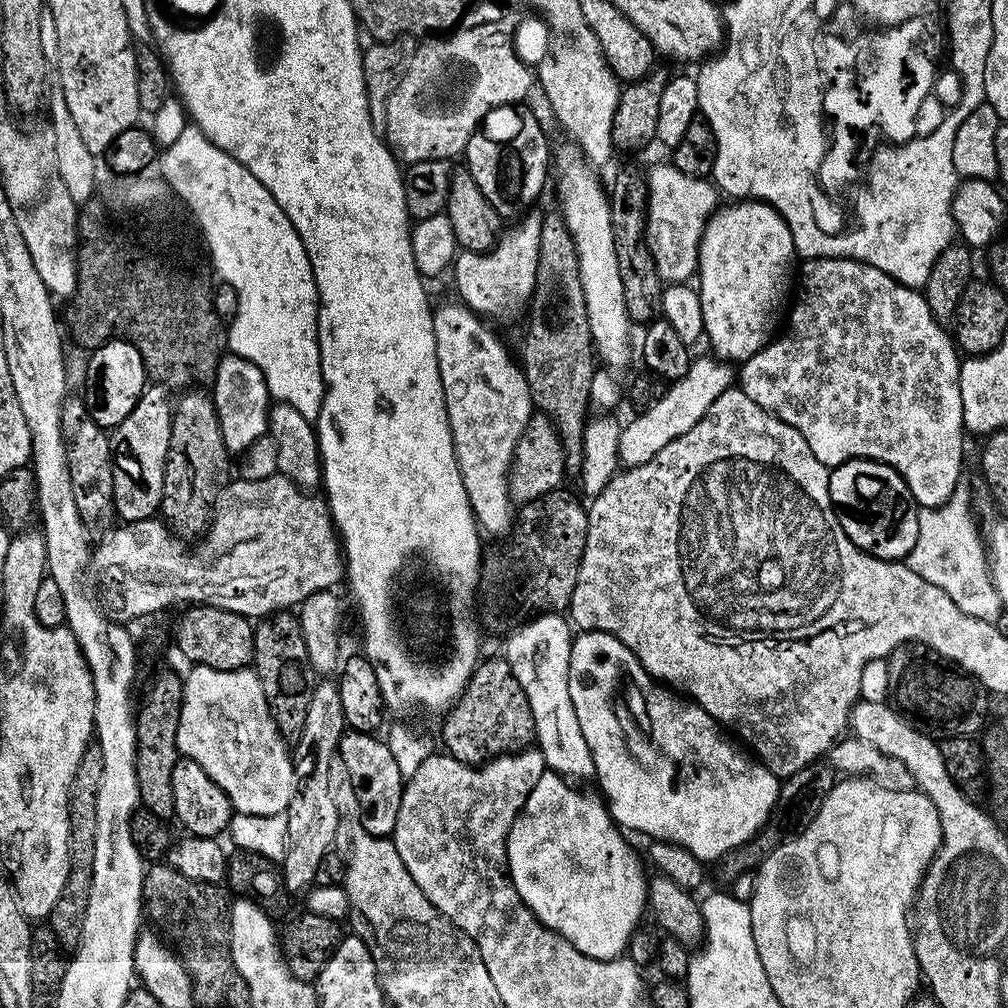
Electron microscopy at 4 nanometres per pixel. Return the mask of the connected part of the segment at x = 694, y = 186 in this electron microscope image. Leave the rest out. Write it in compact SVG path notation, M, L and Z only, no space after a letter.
M671 162L647 169L648 225L644 237L654 258L660 279L668 284L683 284L697 275L700 266L700 243L709 218L718 207L718 189L711 179L690 178Z

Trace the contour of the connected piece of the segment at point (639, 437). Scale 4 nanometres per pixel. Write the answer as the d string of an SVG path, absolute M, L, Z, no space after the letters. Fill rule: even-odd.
M711 355L693 359L688 373L680 380L673 380L667 385L664 396L657 395L647 408L643 409L629 424L625 423L620 430L620 451L621 465L633 468L639 464L650 462L662 446L670 446L674 438L682 438L690 426L694 426L714 406L714 398L733 387L734 368L731 363ZM709 356L709 357L708 357ZM712 359L712 360L711 360Z

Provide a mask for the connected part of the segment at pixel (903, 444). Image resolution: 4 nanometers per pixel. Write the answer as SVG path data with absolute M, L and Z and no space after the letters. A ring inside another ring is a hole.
M820 256L817 260L804 260L798 268L798 291L786 316L784 336L783 332L777 335L771 344L739 365L738 386L744 391L746 398L758 402L762 410L774 413L782 418L782 422L794 426L794 430L804 435L810 450L814 450L814 458L818 458L818 462L825 464L829 470L848 460L879 460L880 463L891 466L904 479L921 509L941 508L954 494L957 484L961 483L960 471L964 468L964 436L966 437L960 389L962 356L953 337L949 333L947 336L944 331L945 325L939 324L934 314L930 314L930 306L923 295L917 289L899 284L897 280L890 278L890 274L863 264L860 260L848 260L845 256Z

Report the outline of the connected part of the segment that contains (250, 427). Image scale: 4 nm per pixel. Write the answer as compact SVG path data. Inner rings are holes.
M225 354L218 362L216 377L210 385L212 401L216 403L216 413L222 426L222 442L226 442L226 450L230 454L247 453L248 449L258 442L258 438L269 435L268 414L270 397L266 378L262 378L262 370L241 356Z

